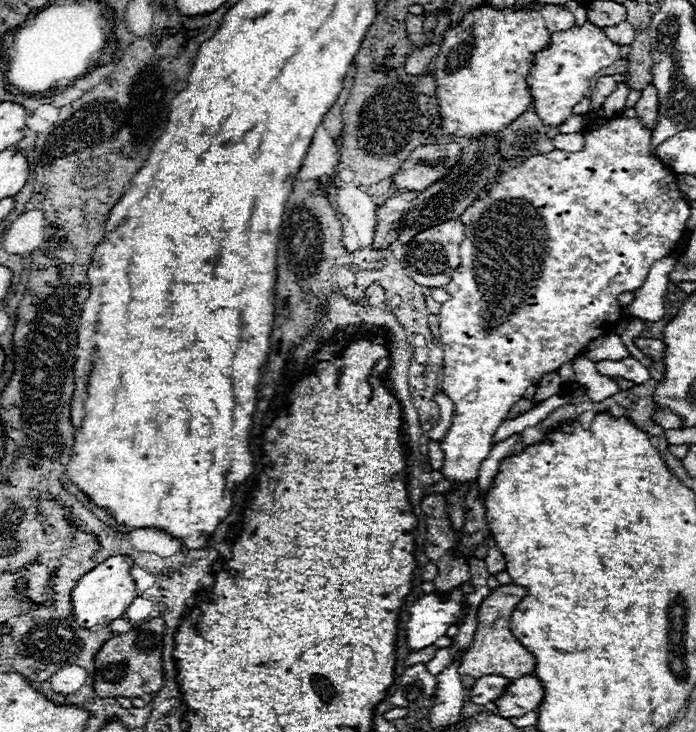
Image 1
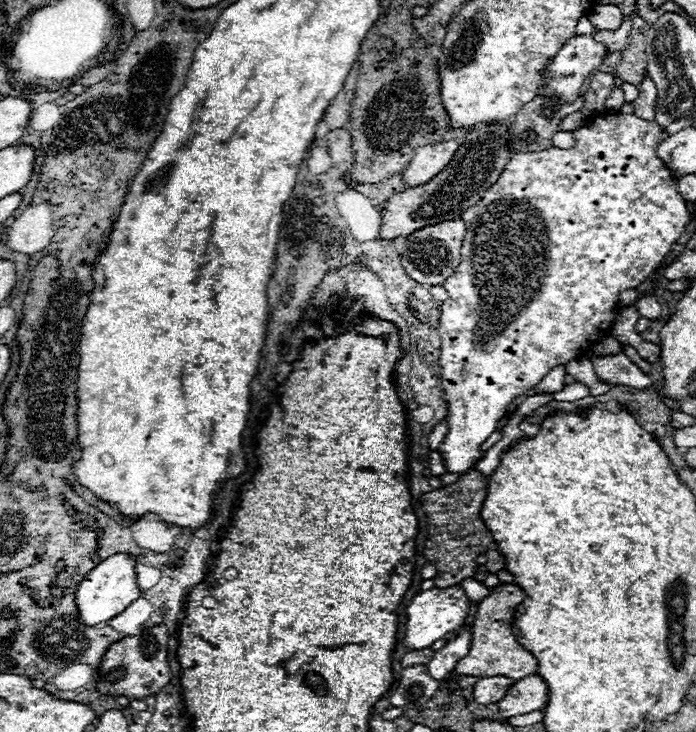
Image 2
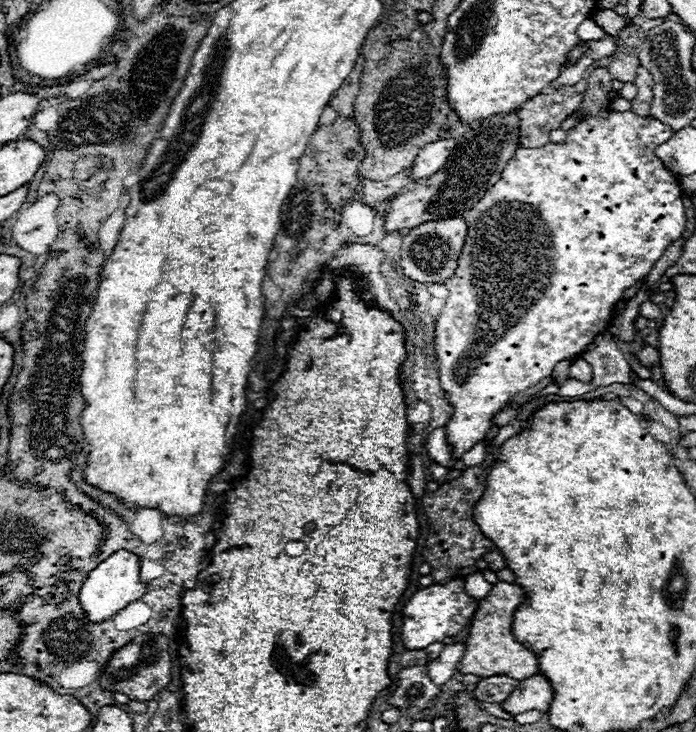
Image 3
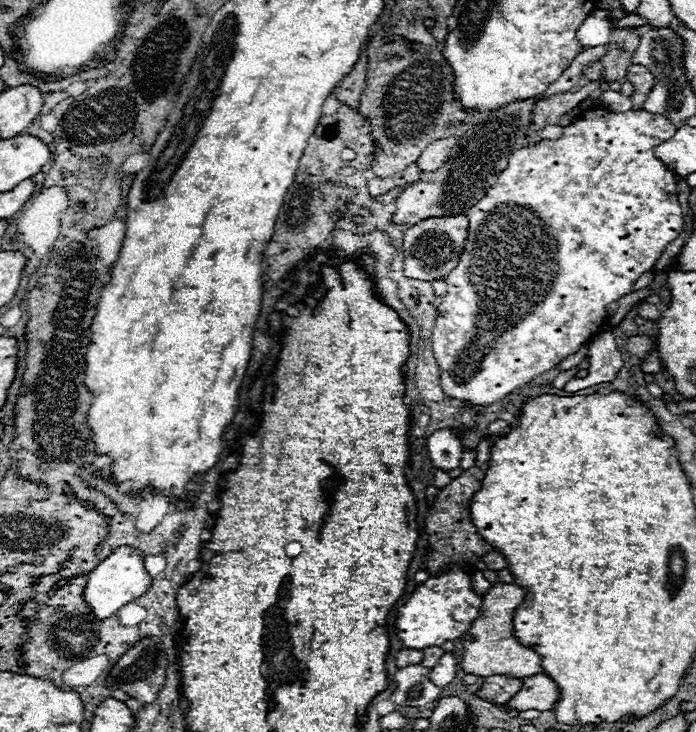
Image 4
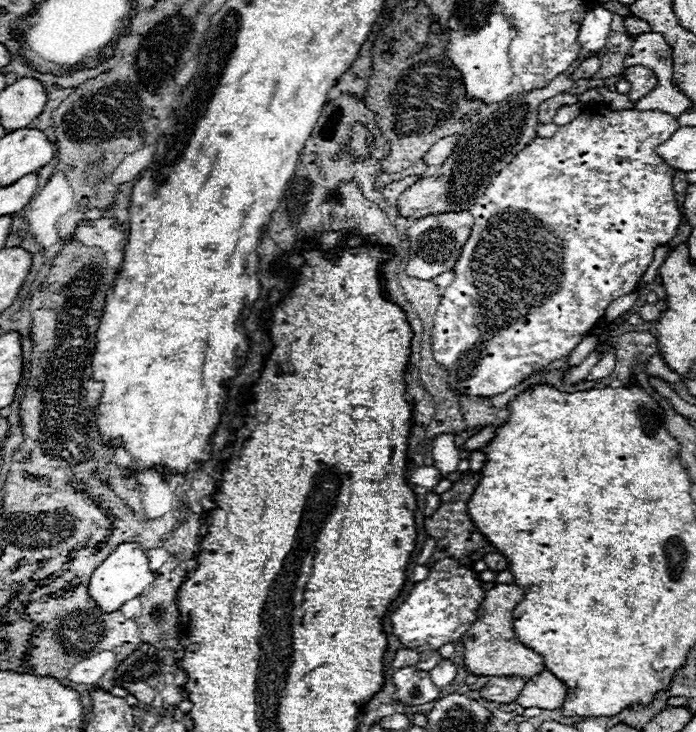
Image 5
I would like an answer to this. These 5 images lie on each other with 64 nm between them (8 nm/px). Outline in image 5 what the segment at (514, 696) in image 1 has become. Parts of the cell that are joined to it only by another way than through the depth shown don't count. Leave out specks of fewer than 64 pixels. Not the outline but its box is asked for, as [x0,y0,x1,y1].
[516,672,566,710]

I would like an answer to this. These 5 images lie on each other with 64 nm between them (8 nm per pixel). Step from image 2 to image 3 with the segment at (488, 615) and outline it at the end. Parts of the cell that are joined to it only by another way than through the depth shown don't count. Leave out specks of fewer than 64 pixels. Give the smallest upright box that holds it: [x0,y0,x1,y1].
[458,582,540,680]

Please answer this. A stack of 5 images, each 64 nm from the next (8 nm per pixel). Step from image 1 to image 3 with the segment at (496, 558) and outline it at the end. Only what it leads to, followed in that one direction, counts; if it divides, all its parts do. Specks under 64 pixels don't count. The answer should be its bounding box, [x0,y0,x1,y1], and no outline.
[486,550,506,572]

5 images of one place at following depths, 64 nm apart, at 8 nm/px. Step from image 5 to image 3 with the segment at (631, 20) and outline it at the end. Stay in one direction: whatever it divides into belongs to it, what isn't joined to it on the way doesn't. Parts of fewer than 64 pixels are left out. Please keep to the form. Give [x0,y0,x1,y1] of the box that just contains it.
[592,10,626,36]

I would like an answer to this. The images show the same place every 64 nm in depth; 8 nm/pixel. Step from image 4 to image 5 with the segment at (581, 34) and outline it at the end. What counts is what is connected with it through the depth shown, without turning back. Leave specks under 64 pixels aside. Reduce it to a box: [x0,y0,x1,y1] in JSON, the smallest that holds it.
[578,6,612,50]

